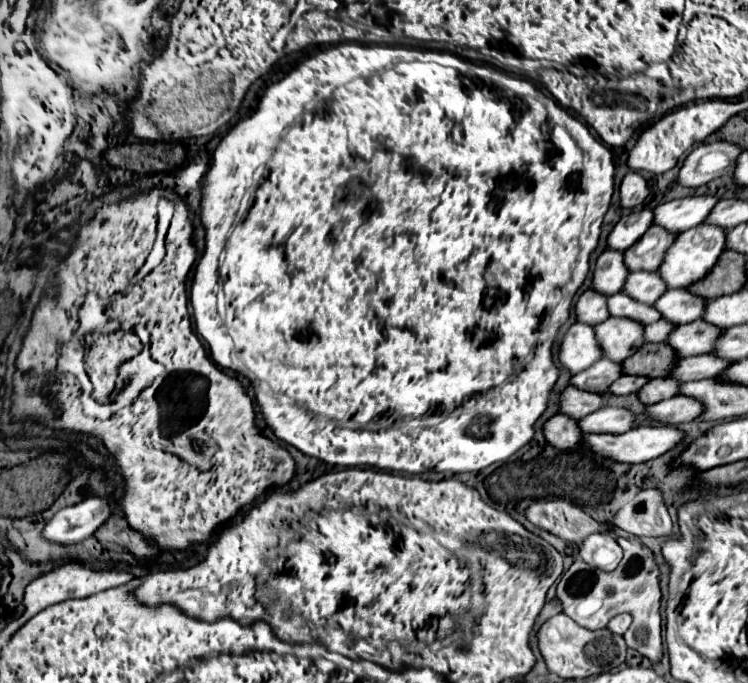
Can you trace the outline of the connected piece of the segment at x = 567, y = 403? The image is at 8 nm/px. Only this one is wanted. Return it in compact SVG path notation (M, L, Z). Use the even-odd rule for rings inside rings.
M568 386L562 392L562 402L560 402L560 412L568 414L576 420L596 412L598 408L602 408L606 404L606 398L598 392L590 392L590 390L580 390L576 386Z

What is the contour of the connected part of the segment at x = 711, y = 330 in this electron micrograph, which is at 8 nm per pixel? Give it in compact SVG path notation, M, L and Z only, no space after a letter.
M694 320L690 324L680 324L670 340L666 340L676 352L678 356L694 356L694 354L706 354L714 348L714 344L720 340L722 336L722 328L708 324L704 320Z

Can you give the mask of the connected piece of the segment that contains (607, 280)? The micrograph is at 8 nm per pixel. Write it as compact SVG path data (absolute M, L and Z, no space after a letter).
M606 250L594 264L594 290L614 294L620 292L630 276L624 262L624 250Z

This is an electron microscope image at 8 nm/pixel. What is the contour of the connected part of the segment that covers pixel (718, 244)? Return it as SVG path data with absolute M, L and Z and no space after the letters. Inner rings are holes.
M700 224L698 228L690 228L686 232L682 232L678 236L678 240L670 246L670 250L664 256L662 266L658 268L658 272L662 276L666 276L666 282L670 282L670 288L678 288L678 286L692 286L700 280L704 280L712 268L716 266L716 262L720 260L722 252L726 252L726 236L730 230L720 228L716 224Z

